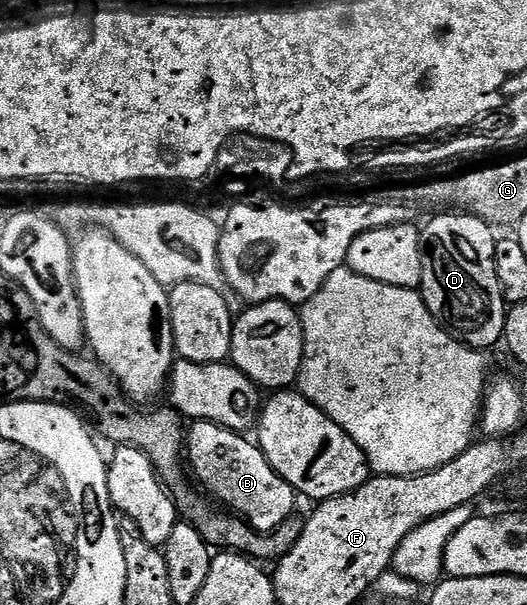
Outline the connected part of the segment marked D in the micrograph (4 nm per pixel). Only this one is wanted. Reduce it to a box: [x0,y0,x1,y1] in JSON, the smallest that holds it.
[420,212,508,351]

